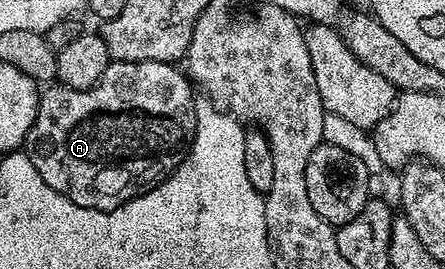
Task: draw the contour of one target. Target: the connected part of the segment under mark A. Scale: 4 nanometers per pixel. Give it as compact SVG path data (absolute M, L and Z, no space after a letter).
M117 60L107 67L105 74L101 74L99 81L91 88L85 90L73 90L62 86L51 86L48 92L44 91L39 98L39 109L35 115L33 126L29 130L25 141L26 155L37 166L37 174L45 178L53 190L57 190L63 195L65 200L71 201L76 208L92 208L108 212L125 202L129 202L133 197L139 196L143 192L148 192L151 188L156 188L160 182L167 176L172 176L175 168L187 157L187 152L191 149L191 144L195 141L195 102L196 93L191 93L193 84L182 71L178 72L175 64L166 64L156 60L146 60L145 62L125 62Z

